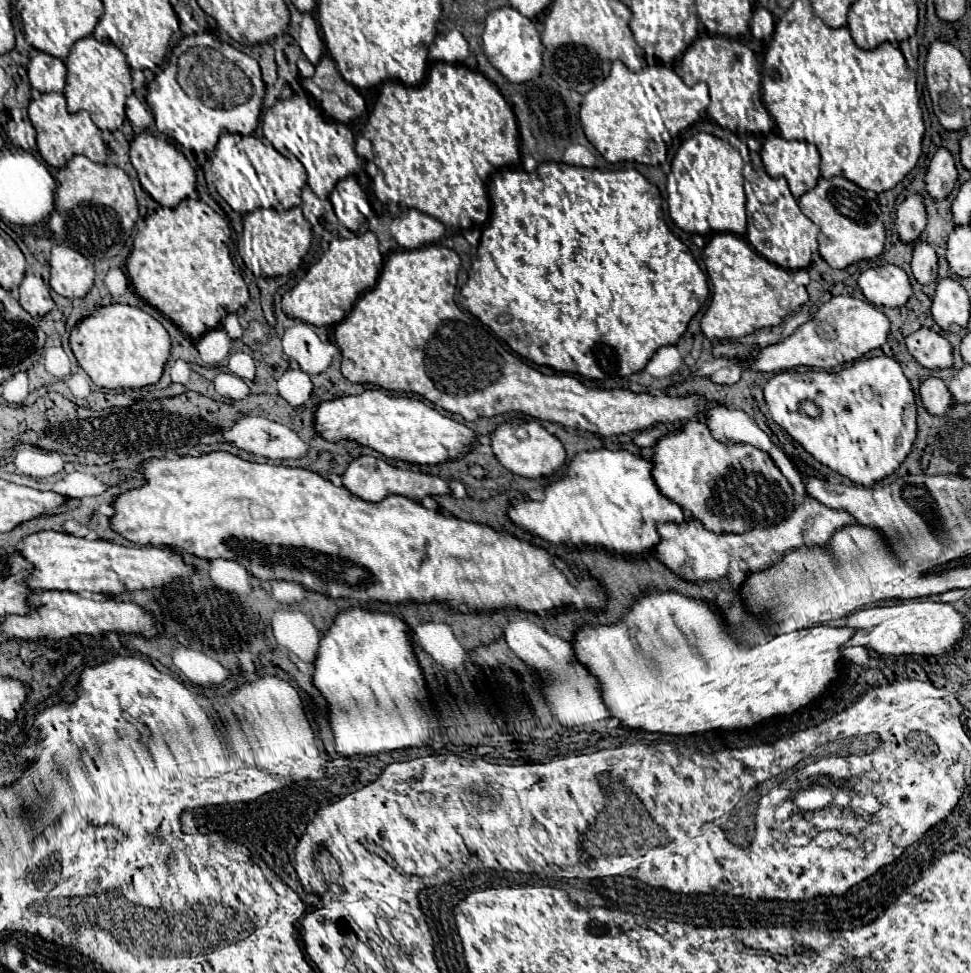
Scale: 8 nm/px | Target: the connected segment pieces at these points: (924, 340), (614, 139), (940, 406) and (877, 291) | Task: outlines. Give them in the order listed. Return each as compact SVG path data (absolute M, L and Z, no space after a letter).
M919 328L917 332L909 334L905 338L909 354L925 368L949 368L953 364L953 346L951 342L931 330L931 328Z
M613 62L609 78L583 96L579 116L587 140L607 162L627 160L659 166L667 160L673 138L693 126L709 103L705 82L685 86L668 65L648 65L641 72L631 72L621 62Z
M927 378L921 382L921 400L931 414L943 416L947 408L953 404L953 396L949 396L949 388L941 378Z
M895 264L865 270L859 276L857 284L865 298L875 306L897 308L903 306L913 294L913 286L907 272Z

